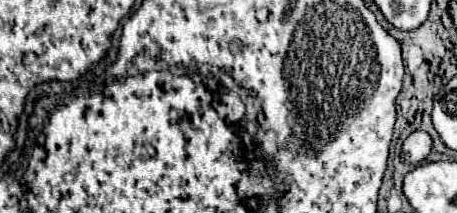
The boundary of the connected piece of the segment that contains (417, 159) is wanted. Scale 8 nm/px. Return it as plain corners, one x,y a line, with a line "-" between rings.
414,131
408,135
408,139
402,143
402,161
418,165
422,163
432,149
432,137
424,131

